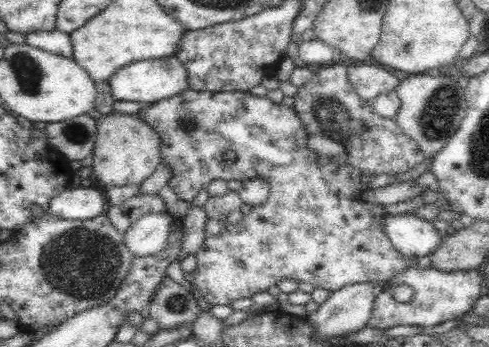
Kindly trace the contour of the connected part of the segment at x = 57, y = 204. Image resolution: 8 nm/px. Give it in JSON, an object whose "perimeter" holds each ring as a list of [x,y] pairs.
{"perimeter":[[[92,187],[67,188],[49,201],[52,215],[71,220],[89,220],[105,213],[107,198],[103,190]]]}

